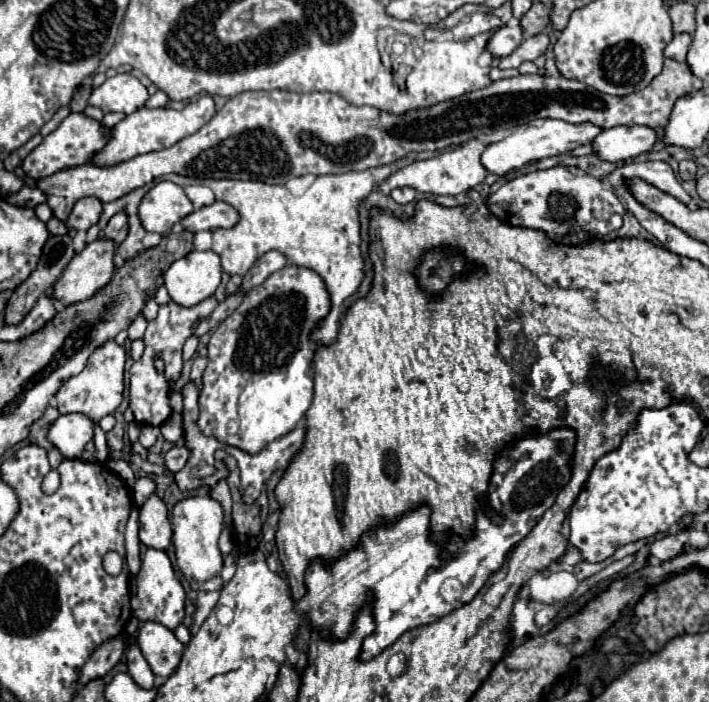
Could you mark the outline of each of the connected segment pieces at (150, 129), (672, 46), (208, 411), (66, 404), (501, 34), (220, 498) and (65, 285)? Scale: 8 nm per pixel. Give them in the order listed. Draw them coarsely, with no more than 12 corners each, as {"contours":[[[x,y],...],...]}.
{"contours":[[[204,95],[180,111],[138,109],[94,157],[116,165],[172,147],[214,115]],[[674,35],[664,55],[686,61],[690,35]],[[286,265],[208,341],[200,431],[250,455],[312,405],[324,279]],[[100,345],[56,393],[60,415],[96,423],[124,397],[126,351]],[[500,27],[486,43],[496,59],[508,57],[522,41],[520,27]],[[220,481],[210,491],[210,497],[222,505],[226,527],[230,519],[232,497],[226,481]],[[112,239],[88,243],[54,283],[54,299],[86,301],[114,277]]]}

